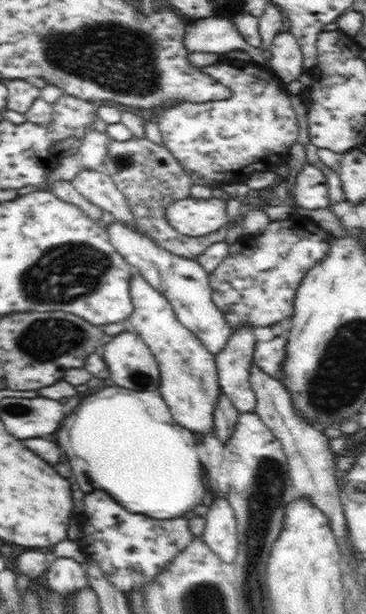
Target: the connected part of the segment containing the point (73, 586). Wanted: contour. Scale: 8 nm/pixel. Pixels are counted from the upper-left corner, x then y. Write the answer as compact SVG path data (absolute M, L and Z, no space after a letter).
M51 558L45 576L49 588L65 597L89 587L83 564L71 558Z

